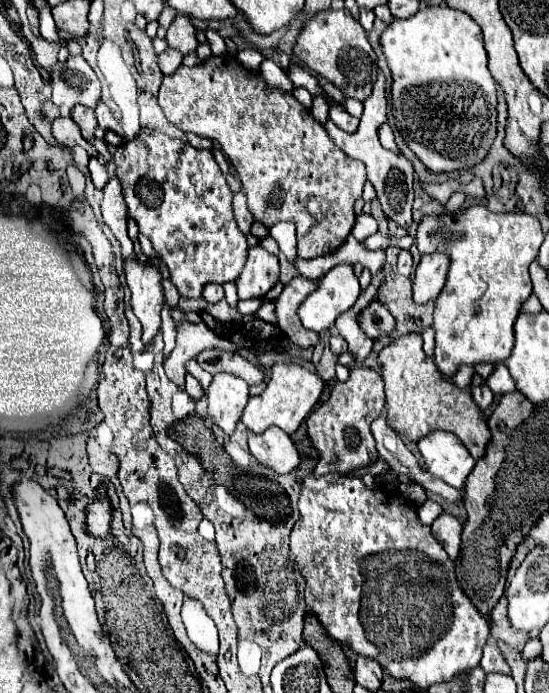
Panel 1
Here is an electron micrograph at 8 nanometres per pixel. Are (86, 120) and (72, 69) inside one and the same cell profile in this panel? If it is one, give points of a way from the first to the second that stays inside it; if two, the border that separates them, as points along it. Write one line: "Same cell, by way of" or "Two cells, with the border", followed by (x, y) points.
Two cells, with the border (69, 112), (73, 110), (73, 108), (76, 105), (79, 104), (85, 105), (89, 108), (95, 108)

